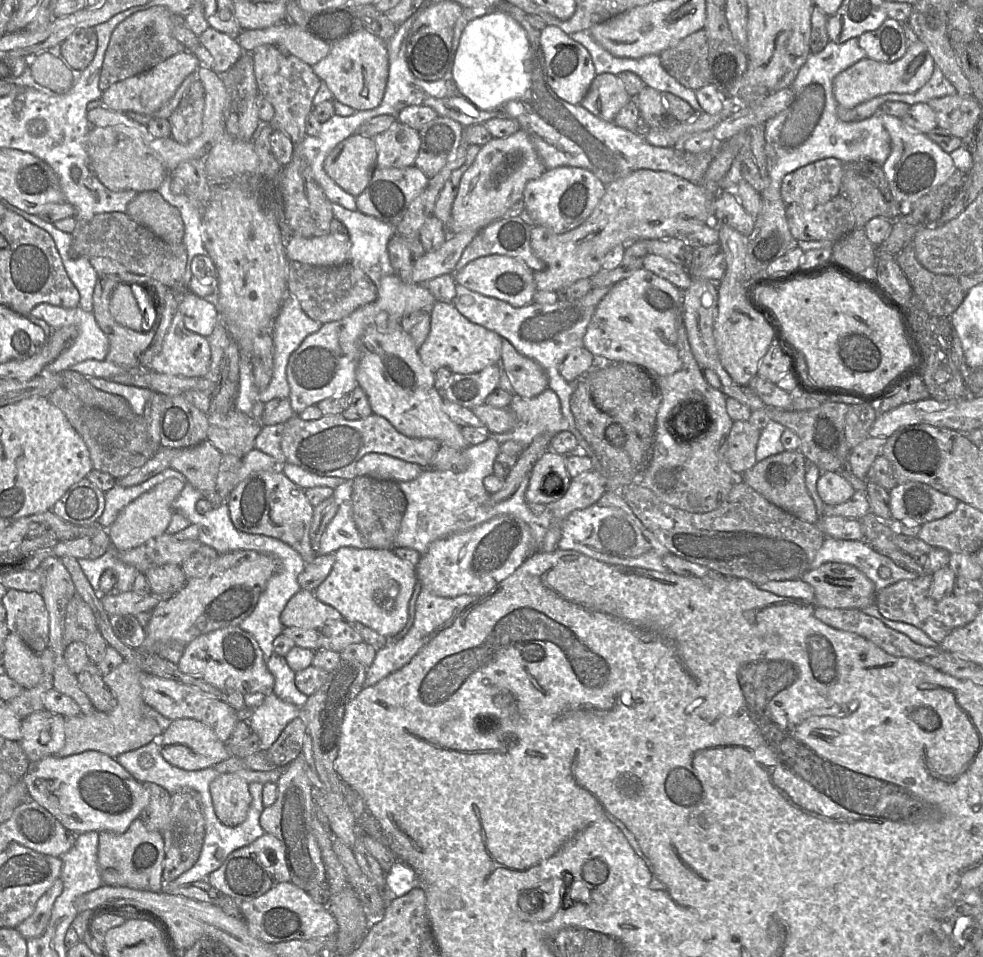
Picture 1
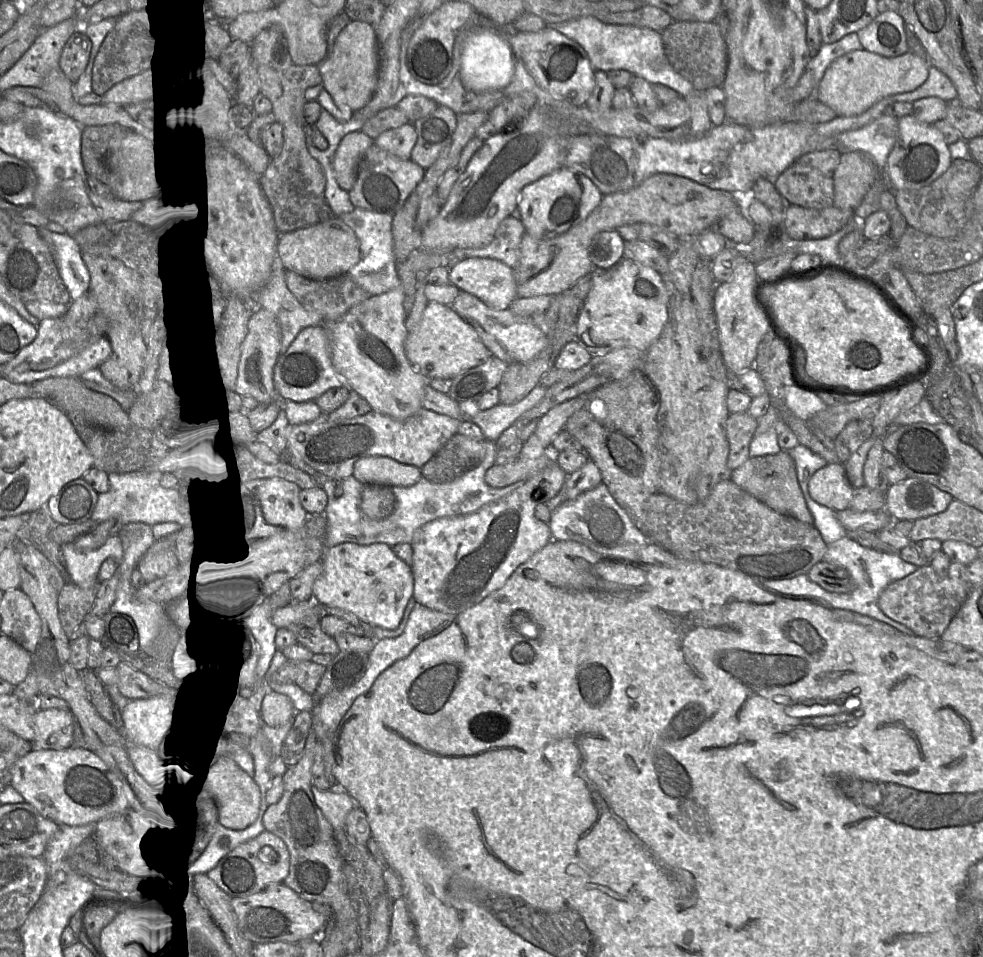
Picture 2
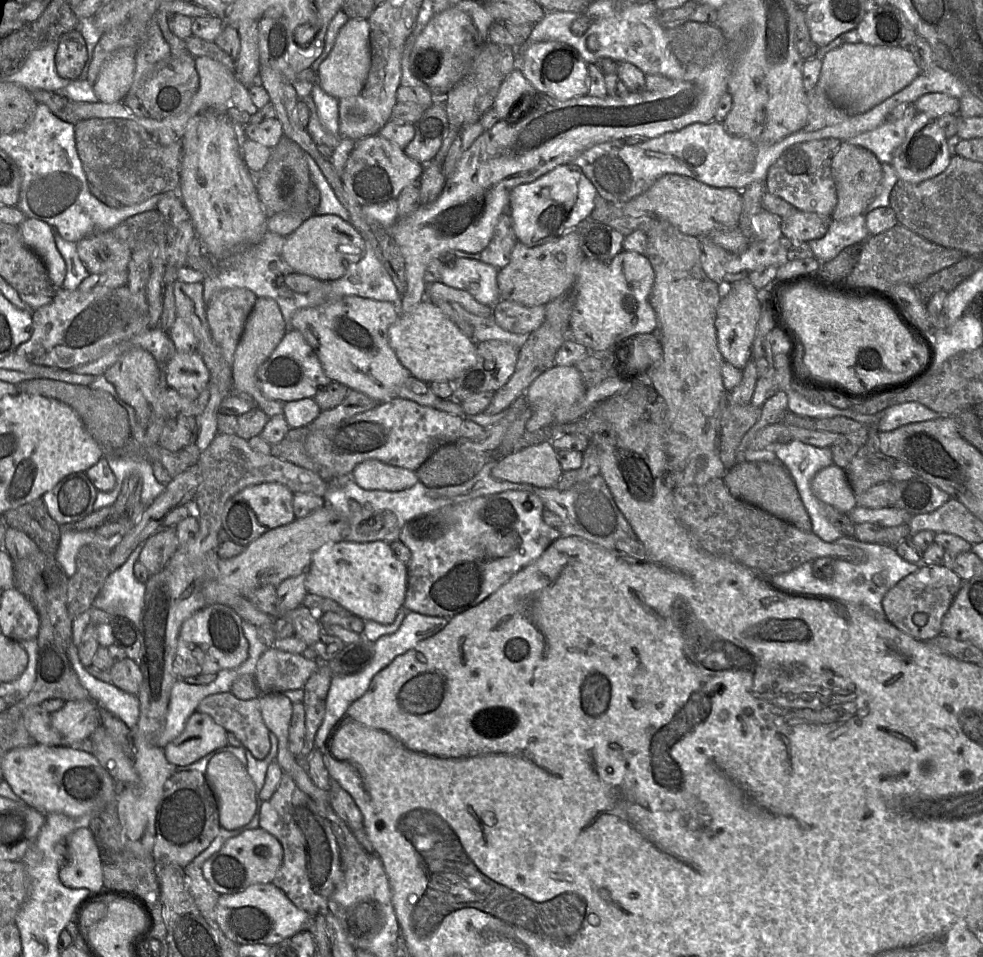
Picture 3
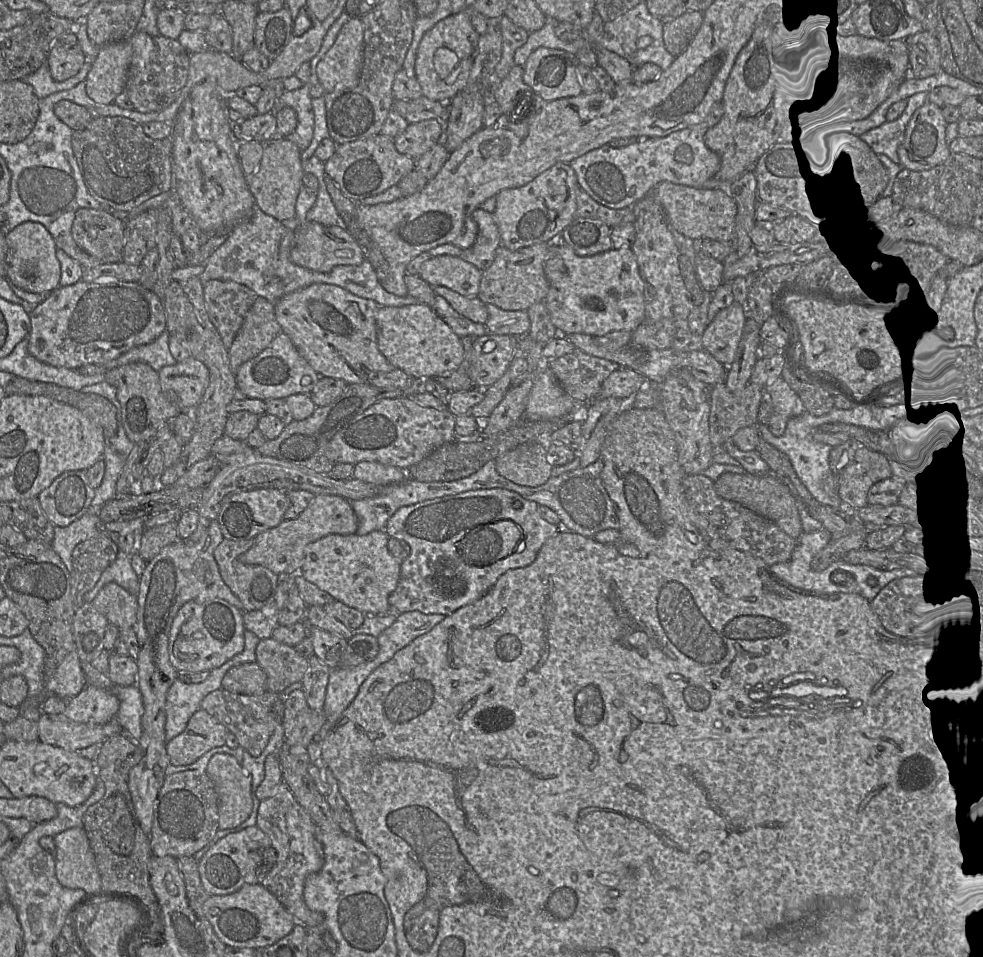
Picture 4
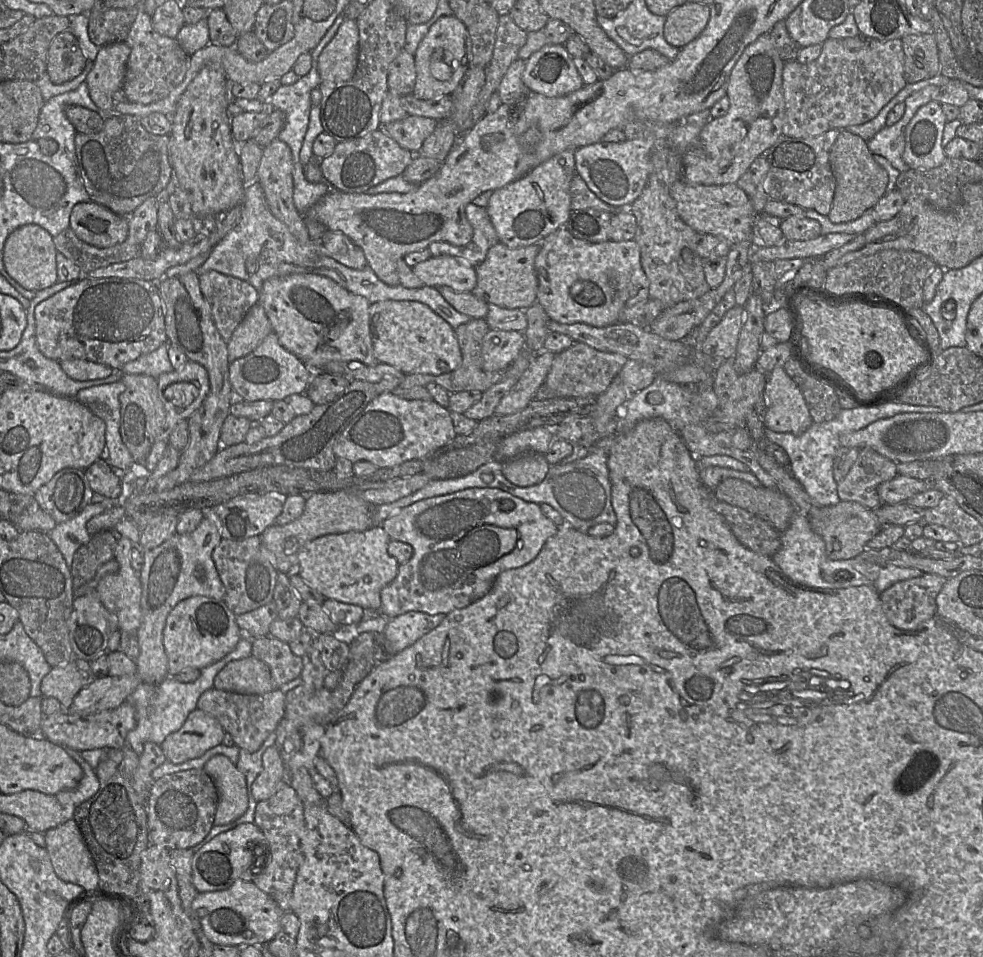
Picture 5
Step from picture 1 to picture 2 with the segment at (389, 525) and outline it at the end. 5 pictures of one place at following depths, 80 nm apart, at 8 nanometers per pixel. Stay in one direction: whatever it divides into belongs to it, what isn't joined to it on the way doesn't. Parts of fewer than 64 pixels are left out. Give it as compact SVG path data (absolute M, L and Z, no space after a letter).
M364 484L361 496L363 514L373 520L382 520L389 516L396 507L395 486Z

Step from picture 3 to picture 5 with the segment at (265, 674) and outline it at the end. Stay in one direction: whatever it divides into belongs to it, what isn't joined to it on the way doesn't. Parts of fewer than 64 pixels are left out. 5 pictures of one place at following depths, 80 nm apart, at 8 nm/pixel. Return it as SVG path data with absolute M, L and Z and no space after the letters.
M271 635L252 639L252 655L268 665L275 690L300 677L303 669L302 657L292 652L289 643Z

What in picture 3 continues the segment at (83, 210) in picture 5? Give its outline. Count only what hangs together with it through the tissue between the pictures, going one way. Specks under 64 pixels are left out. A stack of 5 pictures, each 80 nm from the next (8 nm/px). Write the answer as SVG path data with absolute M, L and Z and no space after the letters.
M110 231L89 234L76 243L76 248L89 274L128 273L131 250Z

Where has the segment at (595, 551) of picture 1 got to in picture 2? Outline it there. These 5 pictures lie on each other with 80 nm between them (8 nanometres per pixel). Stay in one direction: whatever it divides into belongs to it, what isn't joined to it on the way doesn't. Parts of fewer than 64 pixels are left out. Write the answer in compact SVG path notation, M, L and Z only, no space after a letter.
M604 483L561 503L551 512L549 527L552 541L576 541L605 557L626 561L638 561L643 546L652 543Z

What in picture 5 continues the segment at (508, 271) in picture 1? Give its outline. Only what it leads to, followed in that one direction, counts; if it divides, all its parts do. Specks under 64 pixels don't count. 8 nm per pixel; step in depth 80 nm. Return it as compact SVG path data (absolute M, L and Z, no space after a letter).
M454 256L431 257L412 268L425 286L446 286L456 292L471 292L477 283L475 267Z

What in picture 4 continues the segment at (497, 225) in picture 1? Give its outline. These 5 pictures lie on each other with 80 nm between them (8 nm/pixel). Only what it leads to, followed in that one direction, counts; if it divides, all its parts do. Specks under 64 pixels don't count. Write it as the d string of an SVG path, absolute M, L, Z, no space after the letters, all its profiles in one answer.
M477 208L473 211L472 218L478 225L478 232L471 247L462 248L447 243L429 250L429 253L433 257L440 255L457 256L481 270L488 268L494 260L496 250L502 244L499 229L493 212Z

